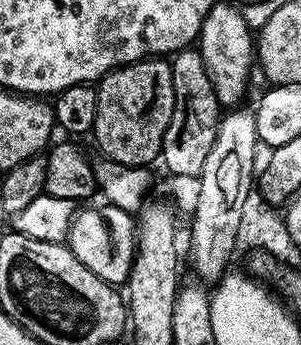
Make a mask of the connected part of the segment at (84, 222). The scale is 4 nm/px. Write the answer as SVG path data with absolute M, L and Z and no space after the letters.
M107 203L104 208L86 208L75 211L74 219L70 222L68 247L76 258L96 278L115 286L127 283L133 268L136 247L136 220L131 213Z

